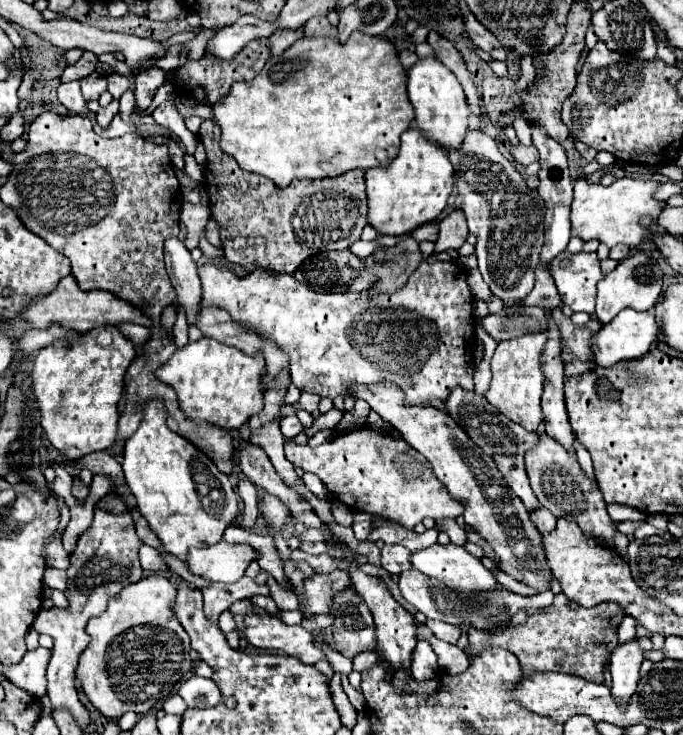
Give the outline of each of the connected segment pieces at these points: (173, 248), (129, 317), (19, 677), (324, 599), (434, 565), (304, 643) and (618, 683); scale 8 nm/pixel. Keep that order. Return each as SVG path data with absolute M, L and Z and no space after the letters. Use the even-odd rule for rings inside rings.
M177 237L165 241L165 267L177 291L177 303L187 309L187 323L195 325L195 313L199 313L201 309L201 281L191 253Z
M65 277L59 287L41 299L35 299L35 303L31 303L21 317L25 321L31 321L35 327L43 327L43 325L53 325L53 323L61 323L61 321L71 321L71 329L75 329L77 333L87 333L95 327L101 325L117 325L117 323L139 323L145 327L151 327L151 321L147 321L147 317L143 317L143 313L139 313L139 309L135 309L135 305L127 305L127 301L115 297L109 291L81 291L77 281L73 277Z
M37 647L35 651L27 651L25 657L15 665L3 665L1 673L13 681L19 689L31 693L33 697L43 697L45 689L45 669L49 663L49 649Z
M333 571L329 575L305 575L303 579L303 593L307 593L307 609L311 613L329 613L329 605L335 593L347 589L351 579L345 571Z
M435 543L431 547L413 551L411 553L411 565L415 569L419 569L421 573L439 579L441 583L445 583L449 589L455 589L455 591L493 591L493 589L499 589L491 571L485 569L483 563L479 559L475 559L469 551L465 551L465 547L461 547L461 545Z
M257 613L243 615L243 625L243 637L253 647L297 657L305 665L315 665L323 657L323 651L313 645L313 635L301 625L289 627L279 617Z
M631 639L613 651L613 657L611 657L611 675L613 675L611 693L615 699L621 699L625 703L635 693L635 687L639 681L639 667L643 661L645 661L643 649L639 647L637 639Z

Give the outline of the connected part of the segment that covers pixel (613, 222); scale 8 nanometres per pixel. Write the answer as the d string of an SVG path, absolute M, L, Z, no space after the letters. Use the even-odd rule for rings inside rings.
M623 177L617 179L611 187L603 187L601 183L593 185L585 179L575 181L575 197L571 205L571 237L579 237L583 241L597 239L599 243L605 243L607 247L615 247L619 243L635 247L643 241L649 241L651 233L665 233L663 227L657 225L657 217L661 213L661 203L653 199L655 189L659 183L655 181L643 181L635 177ZM643 215L653 217L653 231L647 231L641 227L639 219Z

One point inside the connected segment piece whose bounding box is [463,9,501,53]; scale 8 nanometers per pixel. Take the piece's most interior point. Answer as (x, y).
(479, 35)

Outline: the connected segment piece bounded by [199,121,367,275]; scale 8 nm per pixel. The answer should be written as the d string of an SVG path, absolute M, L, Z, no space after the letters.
M203 121L199 129L199 139L207 151L205 179L203 185L209 191L209 207L213 217L221 225L221 247L225 251L225 259L241 265L247 273L253 269L271 269L275 273L295 273L295 269L311 257L311 247L317 251L335 251L351 247L365 223L367 223L367 195L365 195L365 171L347 171L333 179L295 179L289 187L279 189L271 179L263 179L255 173L247 173L239 169L233 157L227 157L219 149L219 125L213 121Z

